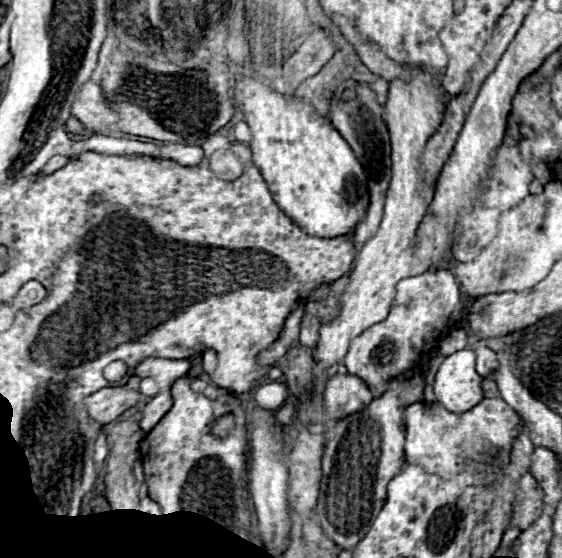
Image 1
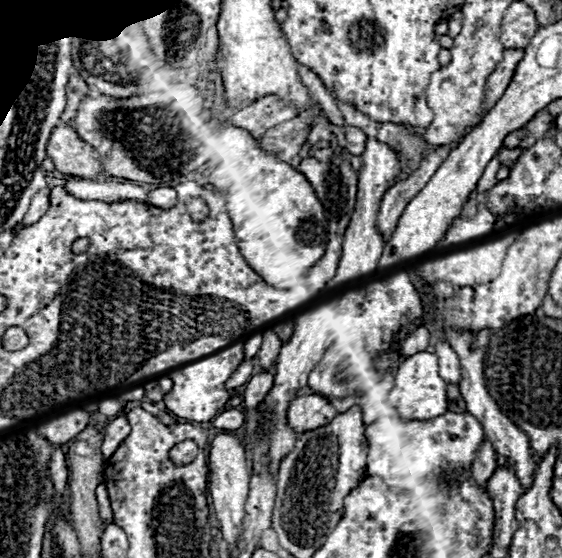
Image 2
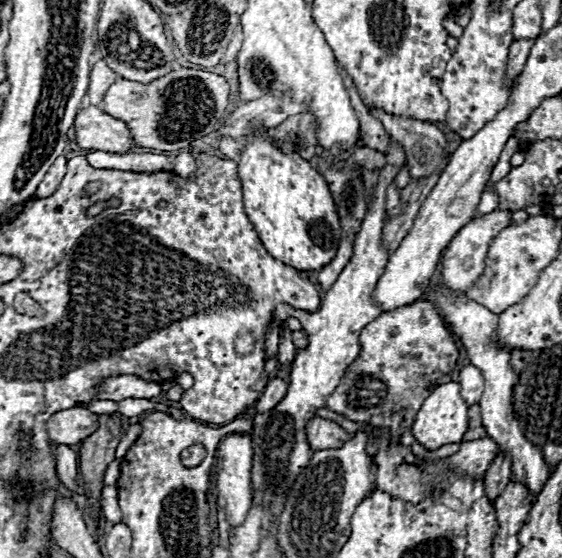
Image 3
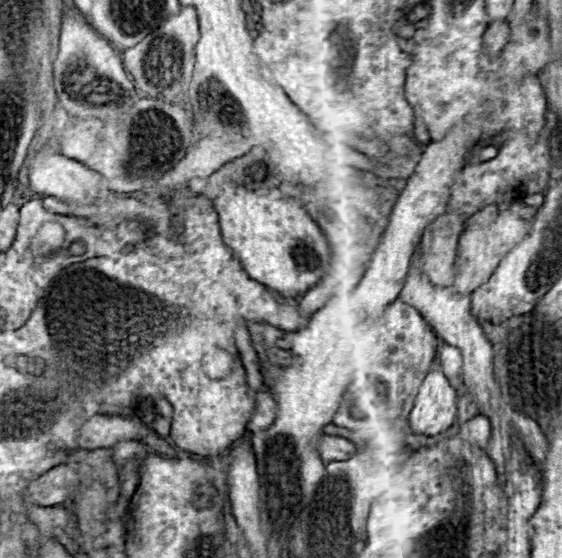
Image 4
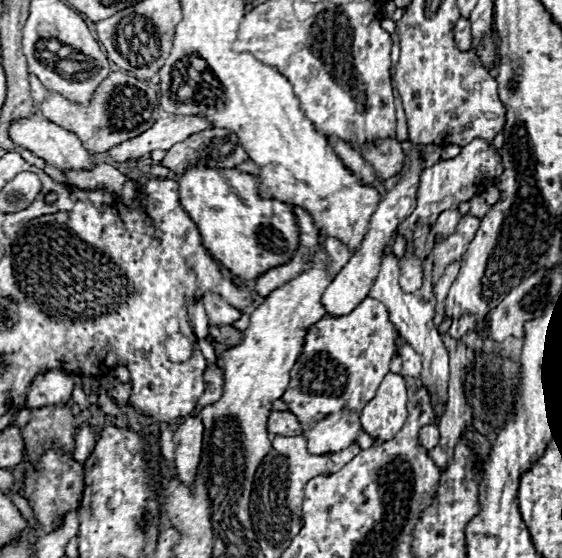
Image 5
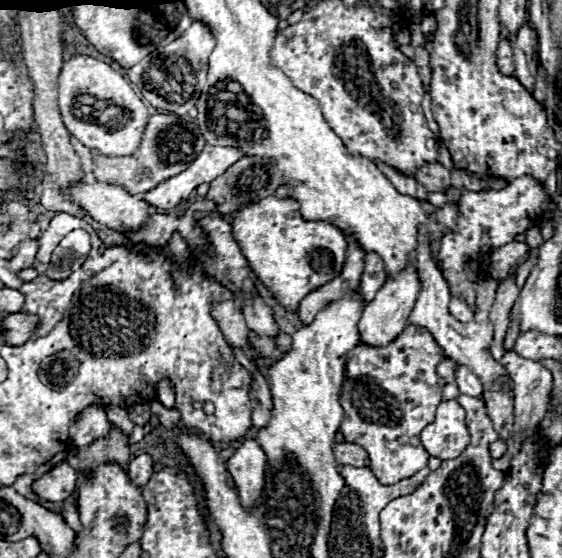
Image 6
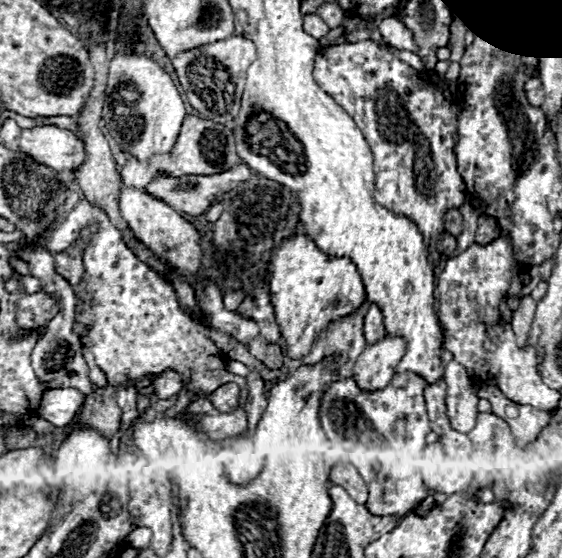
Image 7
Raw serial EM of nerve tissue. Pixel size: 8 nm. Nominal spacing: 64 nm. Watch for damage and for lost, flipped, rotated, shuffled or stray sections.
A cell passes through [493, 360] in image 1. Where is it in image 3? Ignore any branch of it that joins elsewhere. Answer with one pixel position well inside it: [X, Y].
[472, 381]

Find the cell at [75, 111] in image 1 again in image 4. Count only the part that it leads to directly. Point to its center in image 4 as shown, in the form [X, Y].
[67, 179]

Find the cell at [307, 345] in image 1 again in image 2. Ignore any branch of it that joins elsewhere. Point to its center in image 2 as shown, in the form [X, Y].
[272, 346]

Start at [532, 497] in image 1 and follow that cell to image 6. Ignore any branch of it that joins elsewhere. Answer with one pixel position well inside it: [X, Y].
[435, 537]

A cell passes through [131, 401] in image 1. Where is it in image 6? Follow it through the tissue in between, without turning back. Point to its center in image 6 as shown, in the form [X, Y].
[58, 485]

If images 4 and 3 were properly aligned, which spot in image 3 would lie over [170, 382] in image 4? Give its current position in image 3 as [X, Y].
[195, 353]

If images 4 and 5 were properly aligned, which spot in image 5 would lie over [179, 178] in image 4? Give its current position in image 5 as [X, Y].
[144, 146]

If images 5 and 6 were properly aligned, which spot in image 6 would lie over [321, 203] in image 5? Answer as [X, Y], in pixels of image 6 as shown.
[363, 210]

